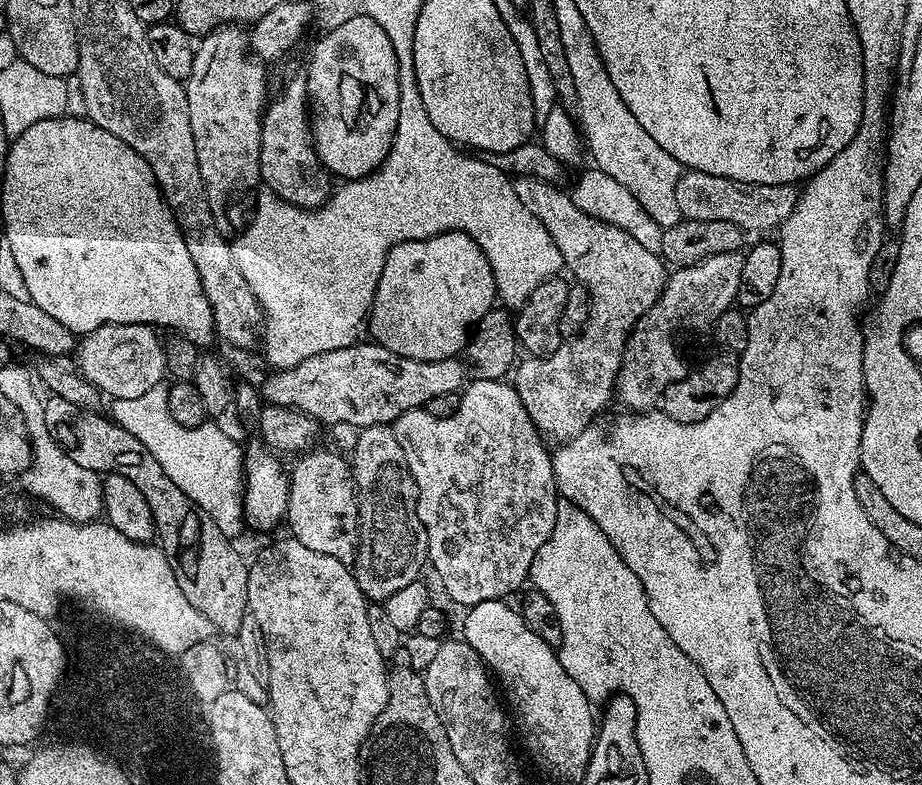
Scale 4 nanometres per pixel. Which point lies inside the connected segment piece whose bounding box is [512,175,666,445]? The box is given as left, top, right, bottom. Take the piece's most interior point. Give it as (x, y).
(561, 392)

